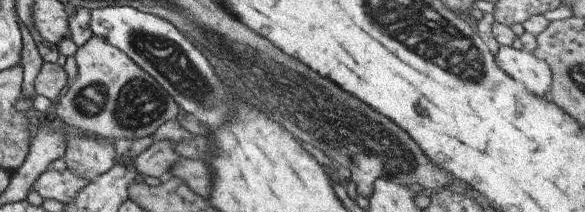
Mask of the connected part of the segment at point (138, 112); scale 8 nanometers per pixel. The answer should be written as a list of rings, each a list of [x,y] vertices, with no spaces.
[[[92,34],[73,57],[77,61],[77,78],[66,95],[58,101],[58,121],[83,132],[110,139],[138,139],[152,135],[166,121],[182,116],[174,98],[126,53],[109,44],[102,36]]]

